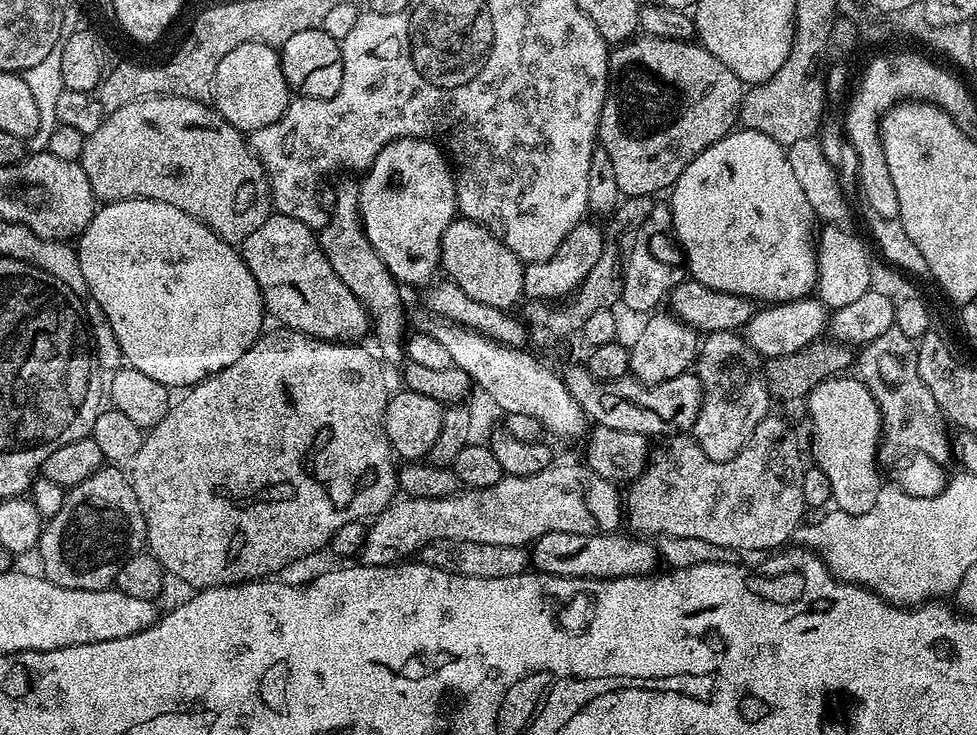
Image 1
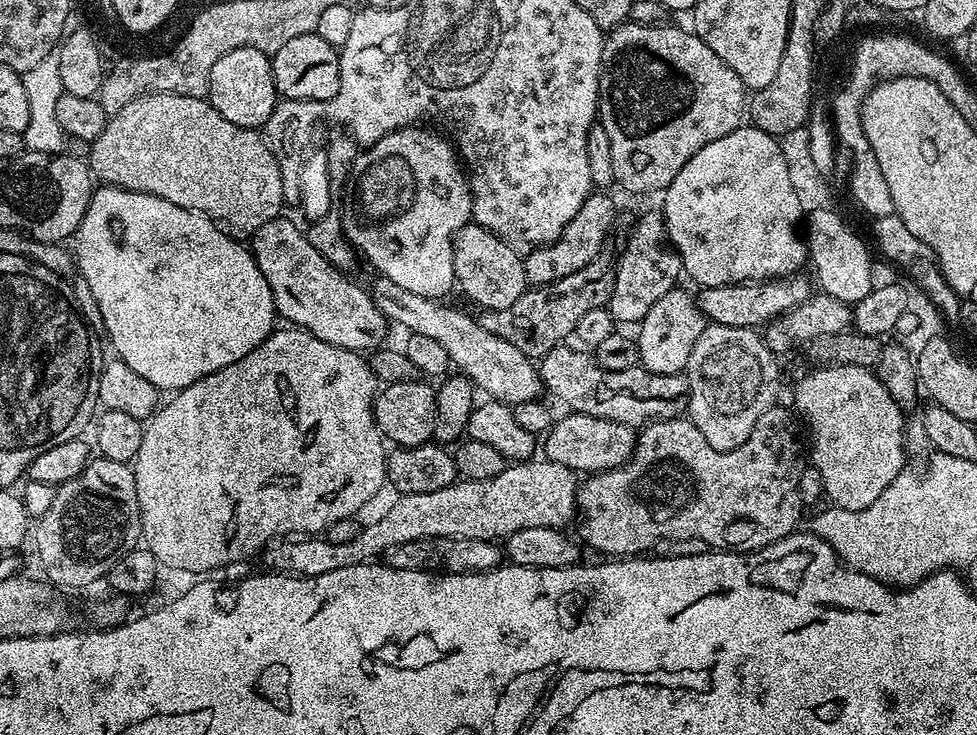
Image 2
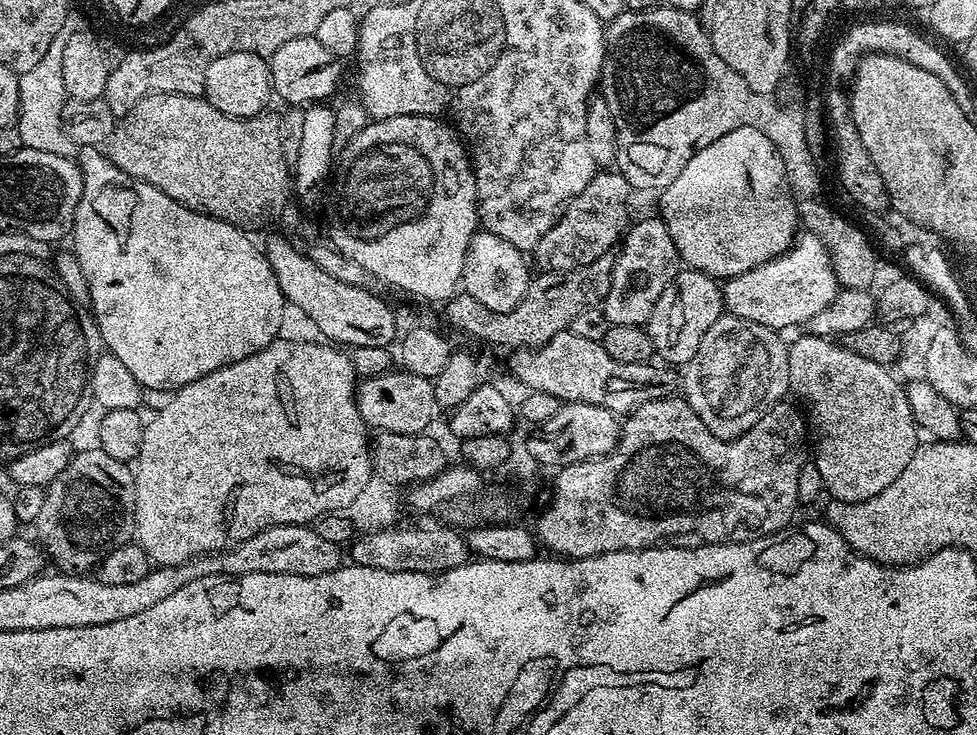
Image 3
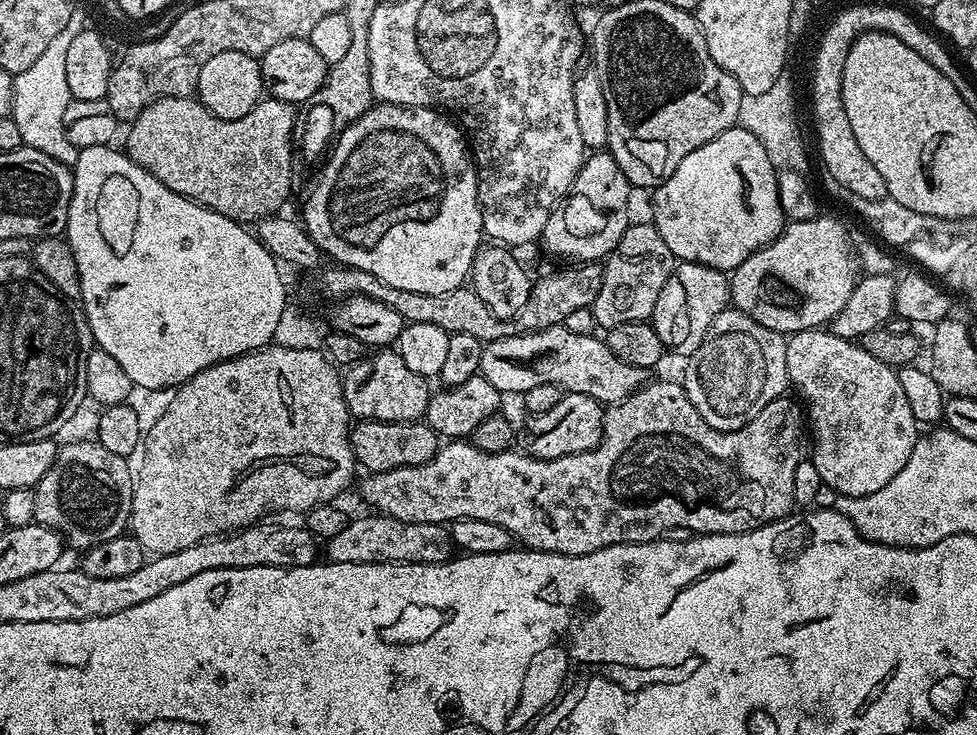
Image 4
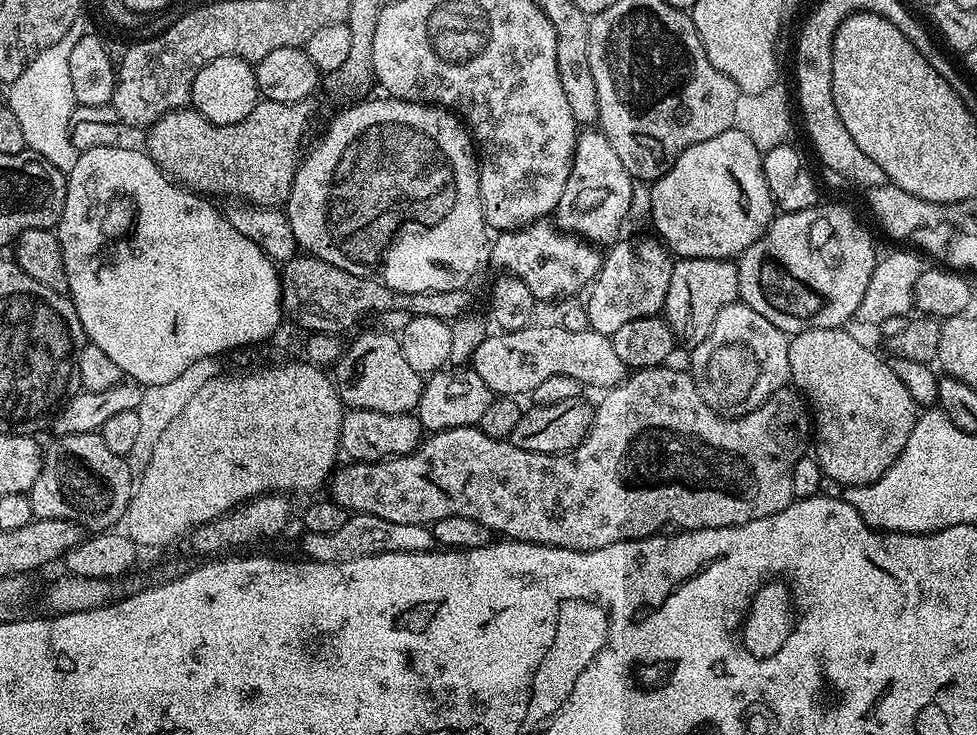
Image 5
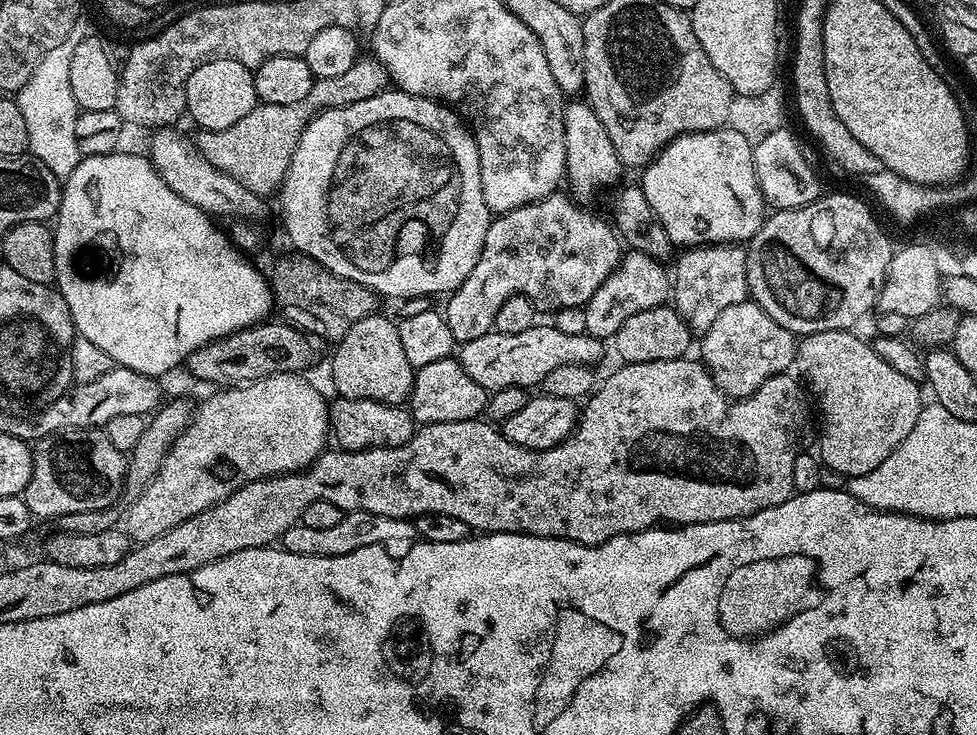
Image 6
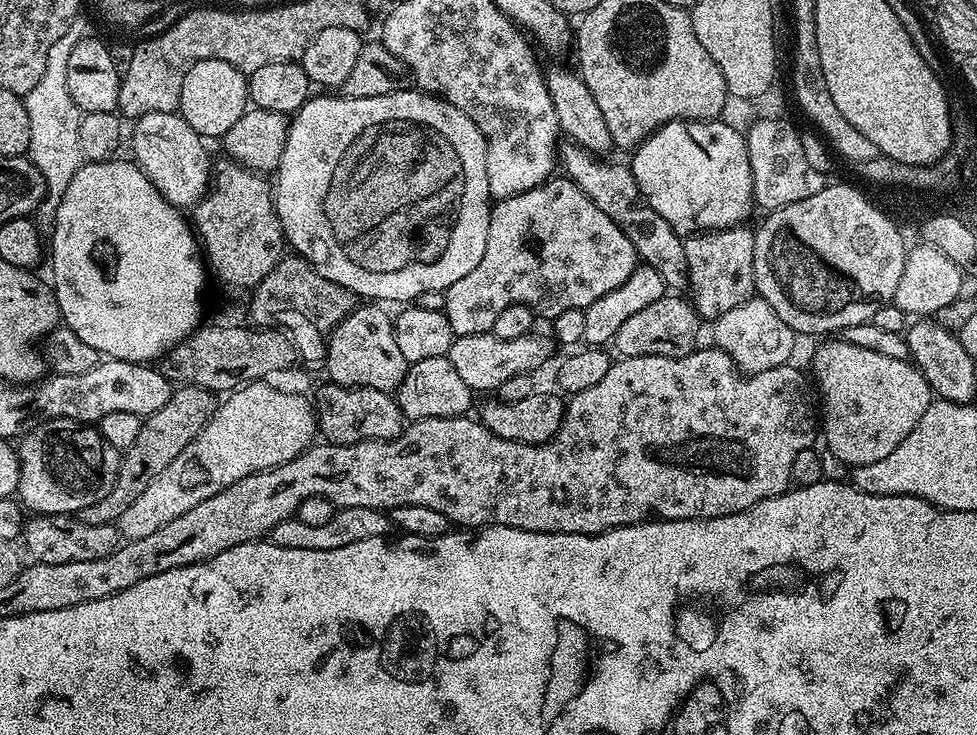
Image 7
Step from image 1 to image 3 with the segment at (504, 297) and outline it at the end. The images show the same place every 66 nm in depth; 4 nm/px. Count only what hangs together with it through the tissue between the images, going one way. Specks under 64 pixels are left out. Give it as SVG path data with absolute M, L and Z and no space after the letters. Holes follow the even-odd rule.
M477 230L470 238L470 246L466 250L466 258L462 266L463 291L470 294L470 298L482 302L486 310L495 312L509 312L522 302L522 298L528 289L530 271L528 272L529 261L525 253L515 248L506 238L498 238L498 234L490 234L483 230Z

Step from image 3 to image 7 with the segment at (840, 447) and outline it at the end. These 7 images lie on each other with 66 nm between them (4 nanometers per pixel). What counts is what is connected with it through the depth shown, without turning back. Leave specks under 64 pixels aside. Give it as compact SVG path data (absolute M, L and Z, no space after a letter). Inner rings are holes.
M828 338L825 340L828 341L812 356L812 372L816 375L816 384L820 387L820 400L824 403L824 412L822 408L822 444L824 440L824 448L846 464L849 469L858 466L870 466L870 462L878 462L879 459L886 458L886 454L890 454L890 450L894 450L894 446L898 446L898 442L902 442L902 438L906 438L906 434L910 434L910 430L914 430L914 426L918 426L922 414L926 414L926 410L932 404L934 399L933 390L911 359L886 358L886 354L878 354L878 350L854 346L842 338Z

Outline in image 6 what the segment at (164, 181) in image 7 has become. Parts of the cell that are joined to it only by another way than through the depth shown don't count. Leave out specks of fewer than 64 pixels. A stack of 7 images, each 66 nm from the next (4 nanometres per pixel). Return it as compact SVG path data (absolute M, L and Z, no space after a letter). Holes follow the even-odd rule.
M161 126L151 133L152 141L146 149L152 165L158 170L160 177L186 202L198 206L213 217L233 216L236 222L257 222L267 214L265 197L254 194L242 186L233 176L218 170L197 149L193 137L183 136L176 126Z

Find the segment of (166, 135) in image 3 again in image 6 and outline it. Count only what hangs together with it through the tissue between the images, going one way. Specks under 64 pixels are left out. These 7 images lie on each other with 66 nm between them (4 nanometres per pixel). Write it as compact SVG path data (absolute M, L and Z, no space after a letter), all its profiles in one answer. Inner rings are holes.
M361 55L356 64L346 70L346 74L338 74L338 78L316 80L310 94L306 94L302 102L294 102L290 106L257 103L250 114L234 122L234 126L226 126L226 130L217 132L201 131L194 143L199 152L218 170L242 182L246 190L268 198L271 192L272 195L279 193L280 185L286 178L286 170L290 170L298 138L302 138L302 130L306 130L311 120L328 108L366 102L366 98L374 98L379 92L385 91L389 84L390 77L384 63L376 59L375 55Z

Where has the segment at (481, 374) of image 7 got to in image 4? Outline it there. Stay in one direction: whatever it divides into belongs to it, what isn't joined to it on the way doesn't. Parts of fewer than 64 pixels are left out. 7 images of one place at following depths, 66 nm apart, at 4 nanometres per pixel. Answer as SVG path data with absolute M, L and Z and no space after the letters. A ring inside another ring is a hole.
M557 326L555 328L543 328L538 332L523 332L506 338L489 340L483 345L480 354L479 375L484 376L486 382L490 382L490 386L494 386L502 394L508 394L508 392L522 394L534 386L553 384L564 389L565 393L586 394L605 406L620 404L627 396L644 387L646 372L645 369L638 366L630 366L626 362L622 362L622 358L615 356L609 350L607 343L601 337L599 340L598 337L599 335L596 334L590 336L572 334L563 326Z

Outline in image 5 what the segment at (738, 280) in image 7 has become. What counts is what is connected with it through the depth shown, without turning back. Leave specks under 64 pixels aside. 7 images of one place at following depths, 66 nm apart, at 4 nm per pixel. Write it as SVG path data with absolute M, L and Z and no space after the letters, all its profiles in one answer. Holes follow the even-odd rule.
M680 258L672 266L670 290L666 290L662 316L671 326L677 341L684 343L685 340L688 346L695 346L710 334L710 326L714 326L714 318L718 318L718 310L737 303L739 294L736 264L732 260Z

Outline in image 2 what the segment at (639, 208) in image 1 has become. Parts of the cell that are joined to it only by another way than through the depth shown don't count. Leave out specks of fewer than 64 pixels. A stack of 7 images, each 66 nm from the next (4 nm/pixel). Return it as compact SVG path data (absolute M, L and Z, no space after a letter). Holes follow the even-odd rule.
M606 246L582 270L568 274L566 278L556 280L553 284L537 284L529 287L514 302L514 306L506 306L506 310L493 312L484 310L478 319L490 334L498 334L498 338L506 338L510 346L518 346L522 354L526 354L534 362L544 359L552 348L557 348L575 333L578 322L590 310L607 308L610 294L614 294L616 281L616 265L618 263L617 249Z

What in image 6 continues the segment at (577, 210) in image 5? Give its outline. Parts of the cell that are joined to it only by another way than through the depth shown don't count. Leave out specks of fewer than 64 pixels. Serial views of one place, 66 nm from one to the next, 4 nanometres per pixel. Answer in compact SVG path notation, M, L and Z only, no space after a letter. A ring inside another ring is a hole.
M576 98L564 106L564 137L566 138L566 184L569 184L571 195L577 201L588 202L595 194L596 188L608 188L622 173L622 165L618 154L614 150L614 142L610 142L610 134L606 134L606 126L598 119L598 114L583 99Z

